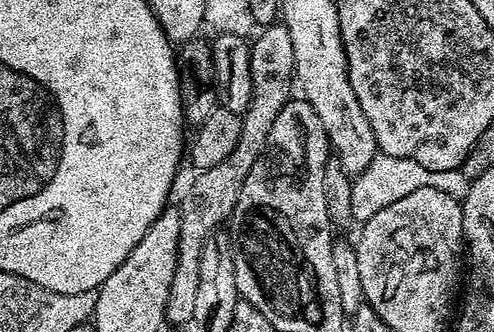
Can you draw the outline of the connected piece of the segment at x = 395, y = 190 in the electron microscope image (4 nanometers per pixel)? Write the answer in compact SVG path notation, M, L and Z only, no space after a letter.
M378 152L376 157L371 159L371 163L362 173L356 174L352 178L351 187L351 211L353 220L363 223L375 215L375 211L383 211L395 199L403 199L403 195L411 195L411 191L419 191L419 187L435 187L447 191L447 195L458 199L464 199L469 190L470 178L464 177L458 170L451 171L427 171L427 167L419 167L411 159L399 159L386 153Z

